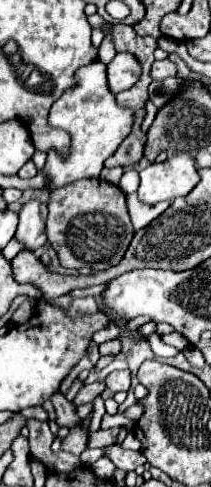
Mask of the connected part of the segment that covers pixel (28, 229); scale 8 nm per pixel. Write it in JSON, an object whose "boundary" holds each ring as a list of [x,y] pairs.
{"boundary":[[[28,201],[22,206],[16,237],[26,245],[28,251],[34,251],[48,241],[46,235],[47,216],[48,207],[42,202]]]}

